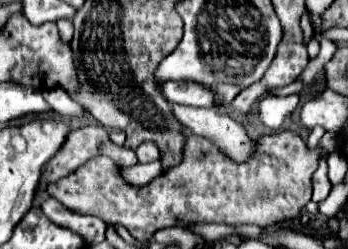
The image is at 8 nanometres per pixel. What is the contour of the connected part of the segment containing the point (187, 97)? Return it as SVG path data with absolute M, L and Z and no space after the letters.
M165 82L165 84L161 84L161 94L171 104L201 106L201 108L211 108L213 106L213 94L209 92L209 88L205 88L201 84Z

